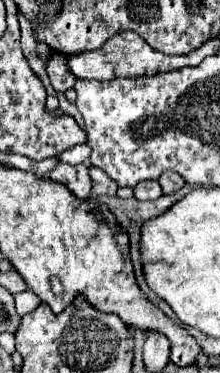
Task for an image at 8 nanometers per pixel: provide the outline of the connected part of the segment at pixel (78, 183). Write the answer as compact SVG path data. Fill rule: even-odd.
M57 164L55 170L51 172L49 176L51 180L55 182L61 182L65 184L77 198L85 200L89 198L89 190L91 190L91 176L89 176L89 170L85 164L77 164L77 166L71 166L71 164Z

